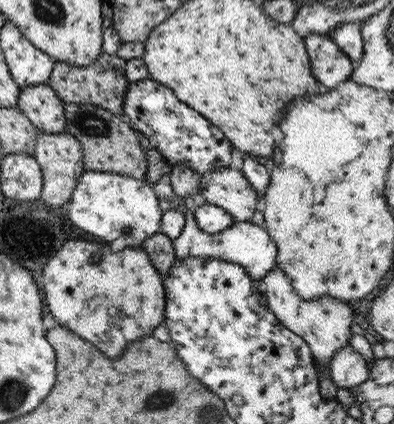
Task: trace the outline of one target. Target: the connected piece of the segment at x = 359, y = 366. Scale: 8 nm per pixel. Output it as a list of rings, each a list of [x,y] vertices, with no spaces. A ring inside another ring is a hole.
[[[347,344],[337,349],[328,362],[330,379],[337,387],[348,389],[361,384],[368,373],[367,362]]]

